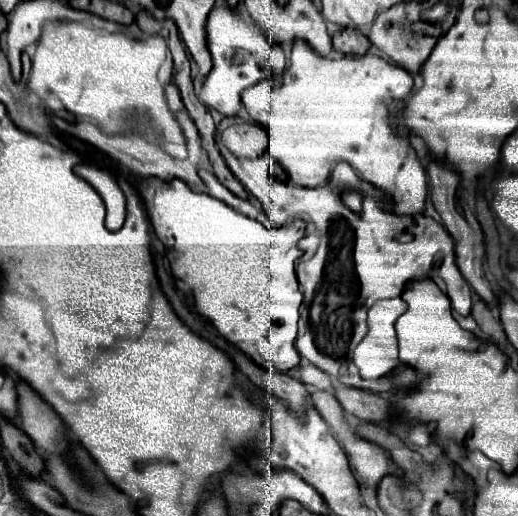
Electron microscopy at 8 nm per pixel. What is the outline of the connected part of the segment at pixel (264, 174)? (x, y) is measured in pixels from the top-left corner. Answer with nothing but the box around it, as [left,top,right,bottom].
[215,116,471,392]

